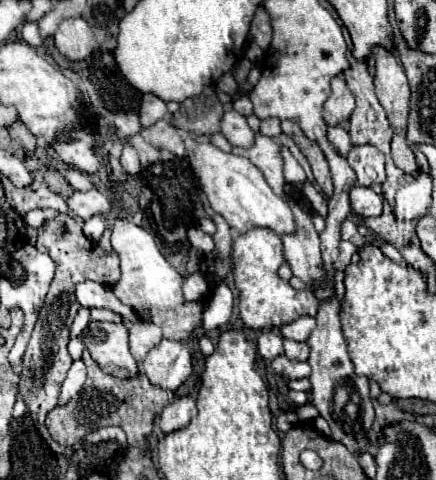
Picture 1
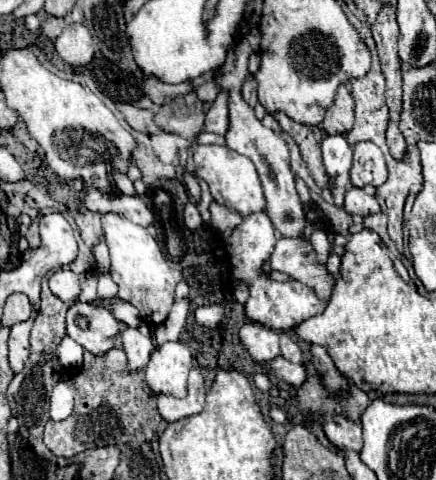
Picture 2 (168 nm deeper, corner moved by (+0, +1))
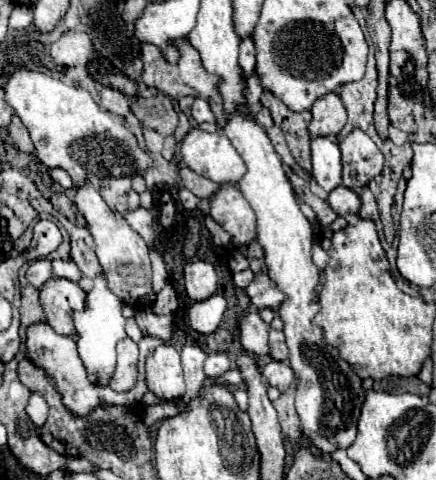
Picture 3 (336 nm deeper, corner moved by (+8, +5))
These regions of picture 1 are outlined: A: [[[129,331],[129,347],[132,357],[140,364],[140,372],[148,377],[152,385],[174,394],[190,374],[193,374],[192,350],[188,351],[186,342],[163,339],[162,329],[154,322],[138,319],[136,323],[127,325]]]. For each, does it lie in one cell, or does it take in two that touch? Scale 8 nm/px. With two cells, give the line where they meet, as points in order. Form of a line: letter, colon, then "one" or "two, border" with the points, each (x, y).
A: two, border (162, 338), (143, 357), (140, 364)

